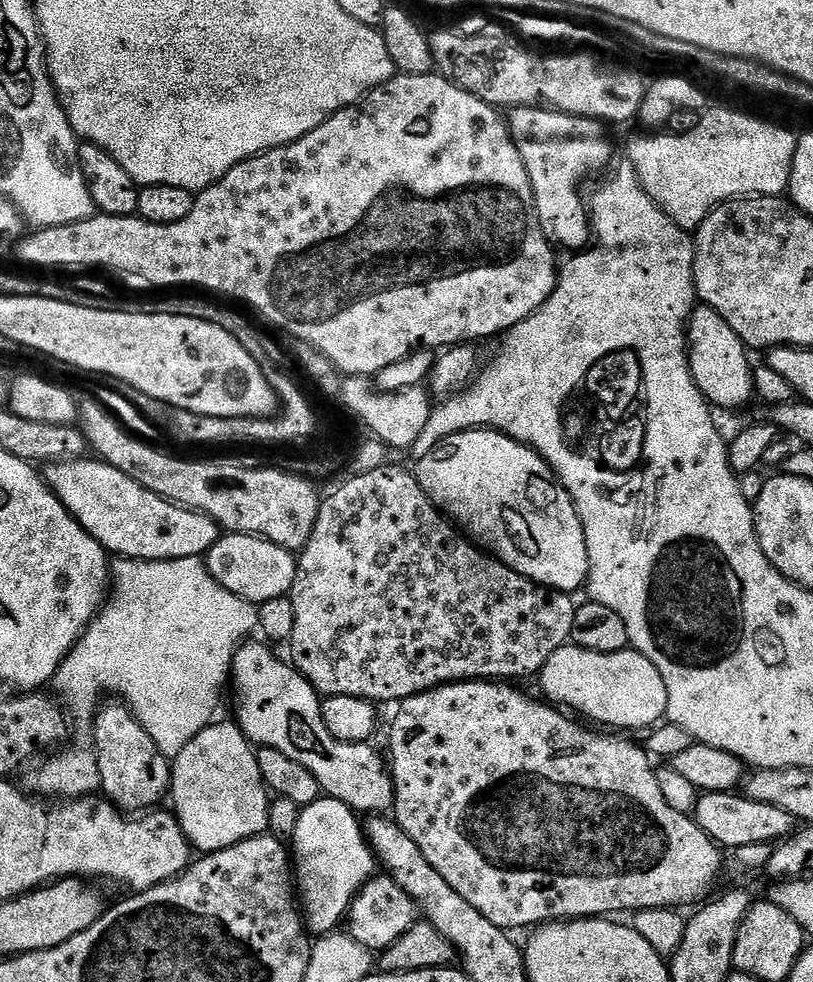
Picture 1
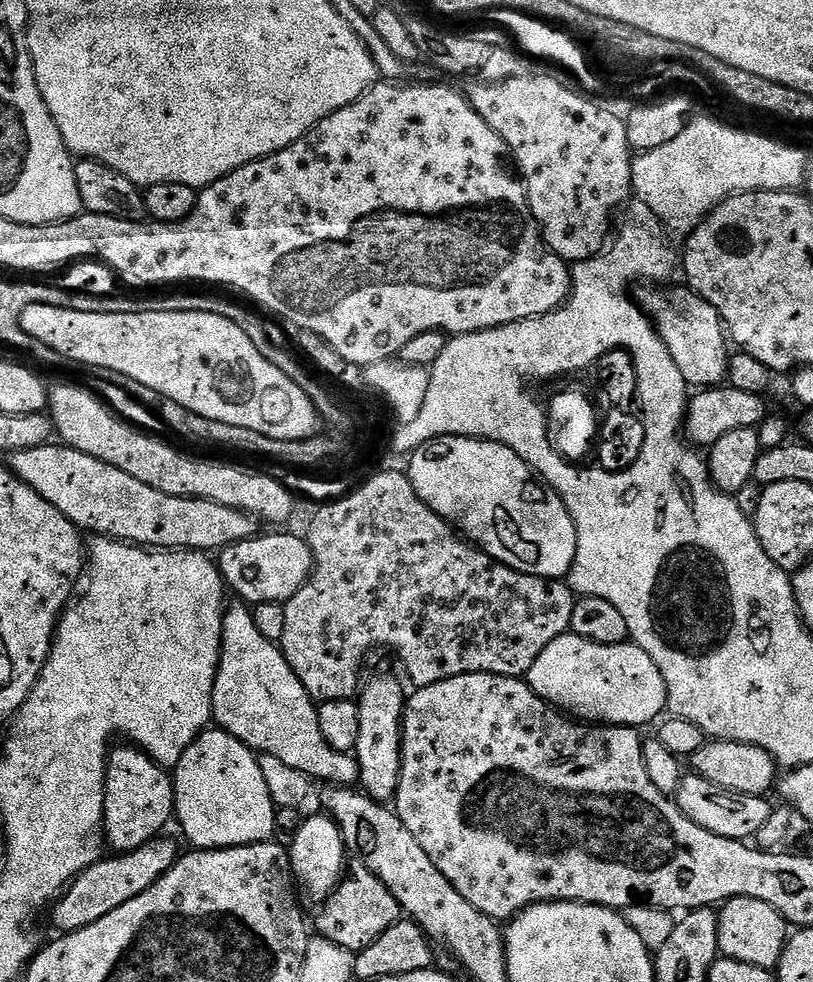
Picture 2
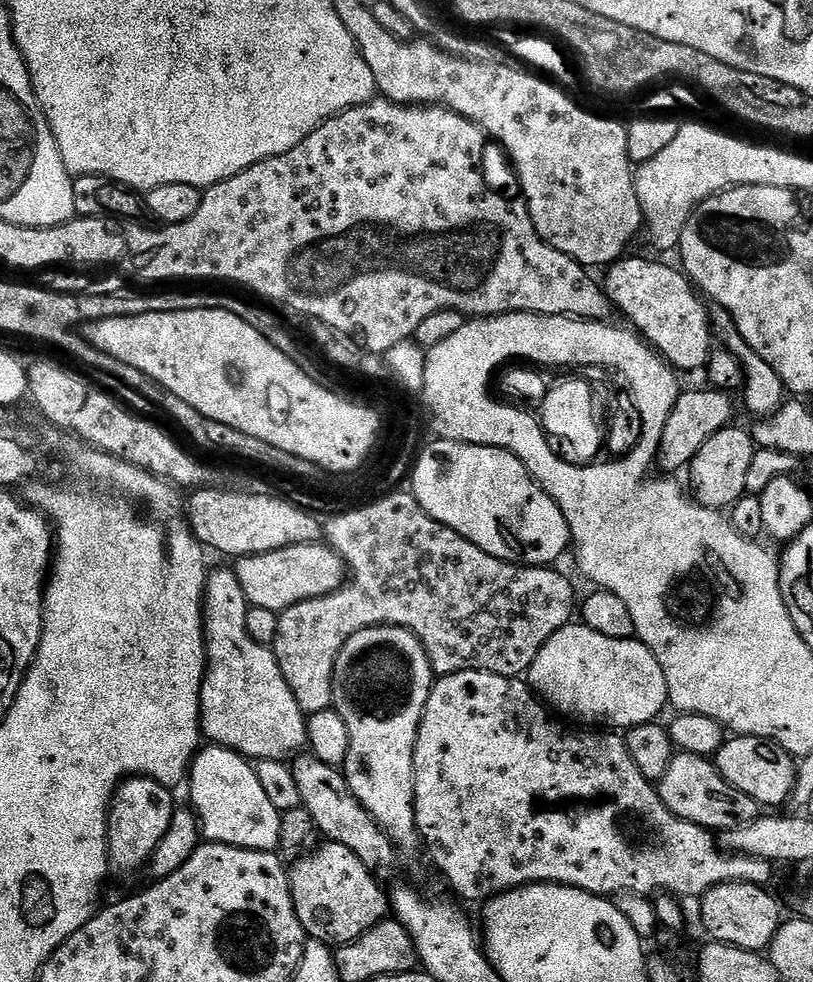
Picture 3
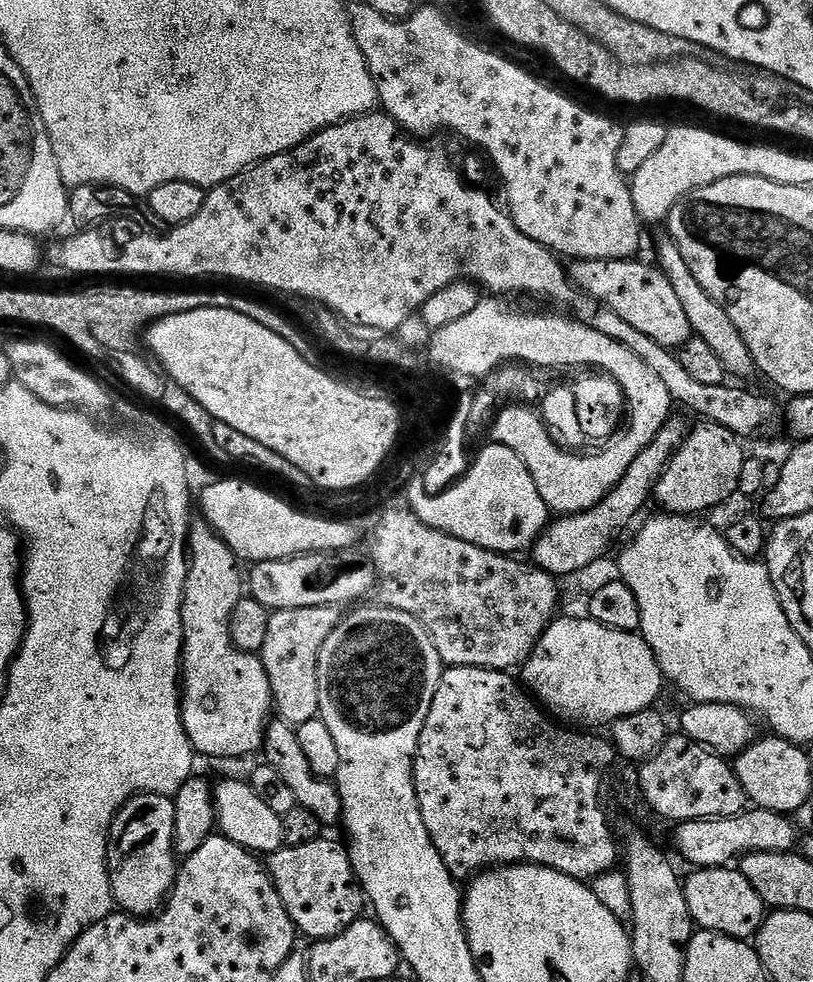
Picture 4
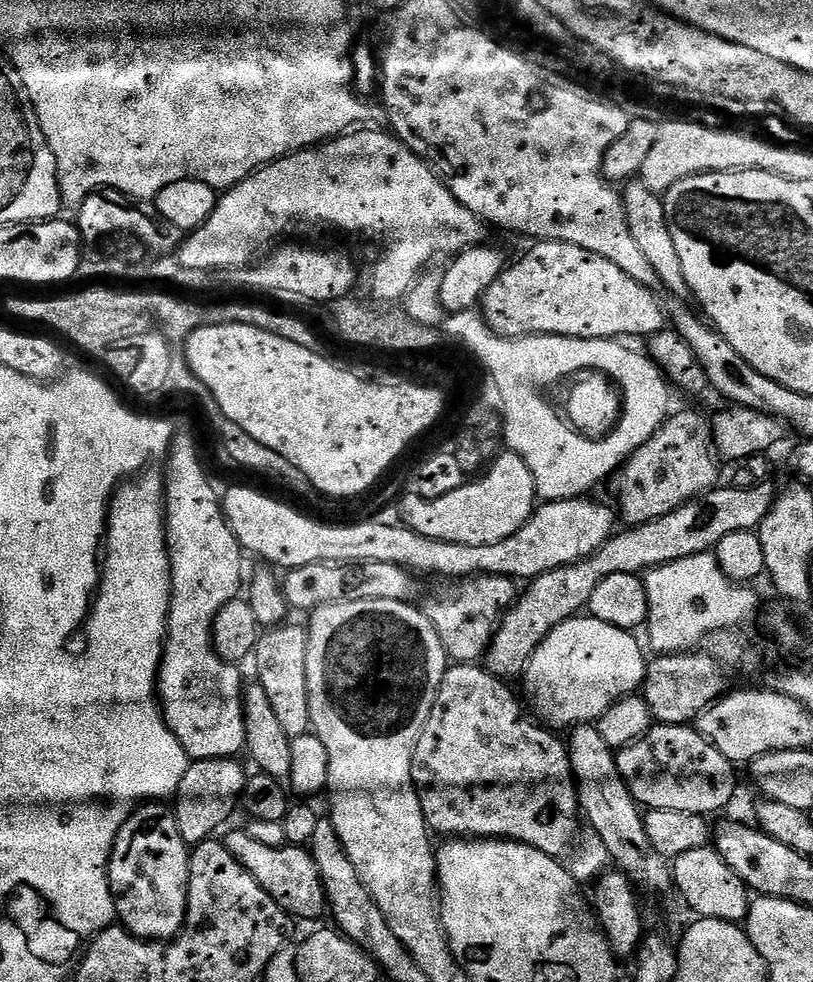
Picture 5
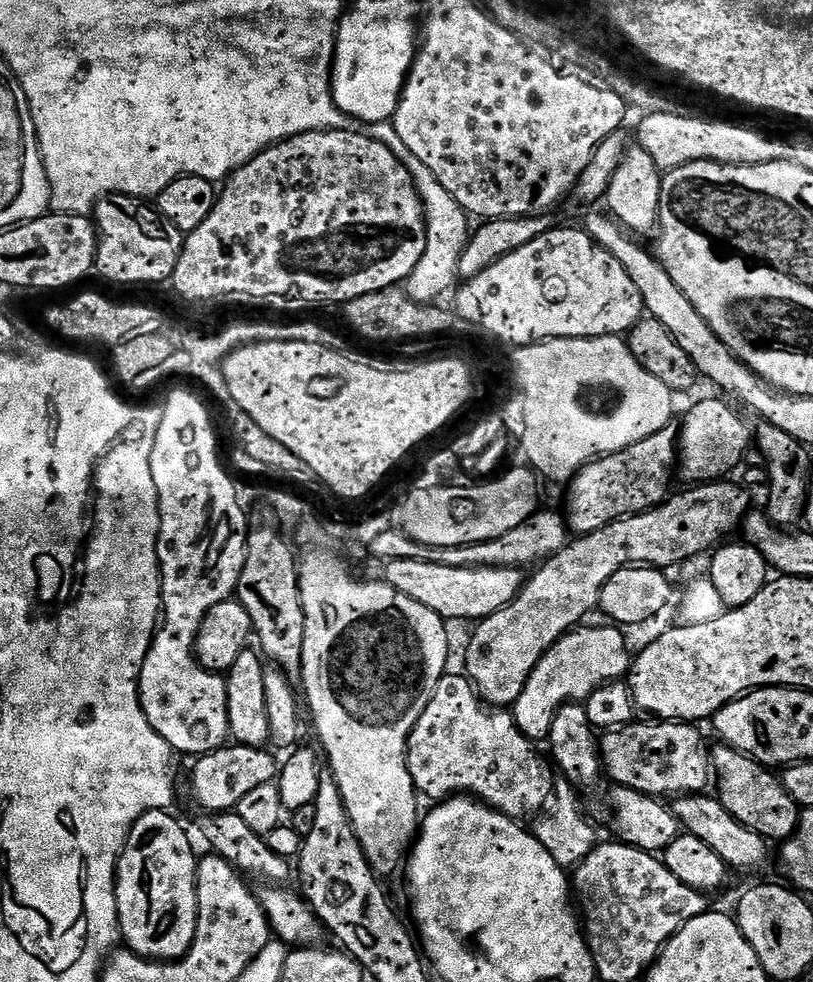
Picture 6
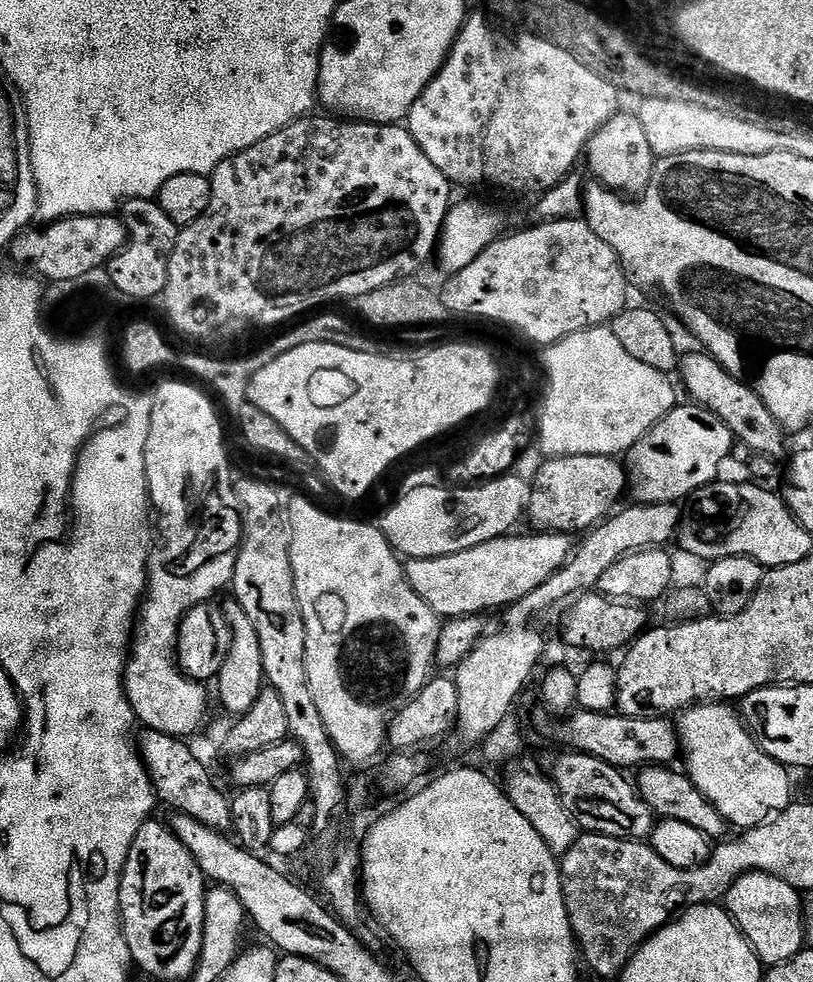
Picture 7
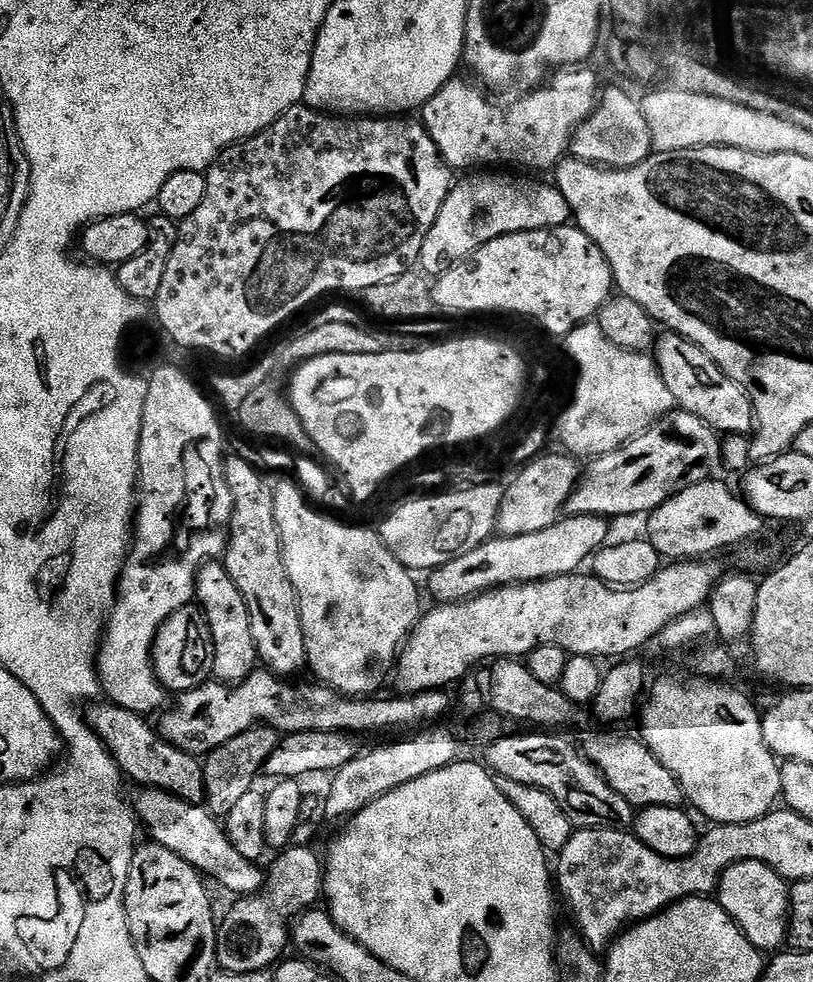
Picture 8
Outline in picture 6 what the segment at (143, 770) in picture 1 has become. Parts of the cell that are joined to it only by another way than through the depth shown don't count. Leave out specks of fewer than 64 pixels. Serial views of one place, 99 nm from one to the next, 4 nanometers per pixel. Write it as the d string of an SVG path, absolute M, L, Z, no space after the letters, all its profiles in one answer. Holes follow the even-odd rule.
M168 810L142 814L116 863L116 905L123 943L138 955L161 962L181 960L187 954L196 937L198 918L198 856L192 853L187 830L172 814Z

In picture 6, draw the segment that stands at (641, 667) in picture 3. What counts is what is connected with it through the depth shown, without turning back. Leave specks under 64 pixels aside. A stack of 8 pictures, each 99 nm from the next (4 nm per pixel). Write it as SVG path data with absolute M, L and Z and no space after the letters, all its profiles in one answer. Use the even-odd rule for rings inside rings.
M577 627L569 631L564 637L540 659L538 666L530 674L526 682L526 690L516 703L511 705L510 711L519 728L527 729L528 708L536 716L544 716L545 721L552 721L554 714L563 704L583 702L594 690L611 680L627 677L630 671L630 652L628 644L619 627L584 628Z

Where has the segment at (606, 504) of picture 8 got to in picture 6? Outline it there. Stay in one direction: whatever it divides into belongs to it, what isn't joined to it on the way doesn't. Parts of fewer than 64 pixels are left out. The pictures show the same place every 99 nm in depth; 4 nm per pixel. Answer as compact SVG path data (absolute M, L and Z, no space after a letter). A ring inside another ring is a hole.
M727 399L700 400L684 416L684 424L679 425L678 472L688 482L716 482L727 472L744 464L744 455L753 447L754 432L748 424L735 412Z

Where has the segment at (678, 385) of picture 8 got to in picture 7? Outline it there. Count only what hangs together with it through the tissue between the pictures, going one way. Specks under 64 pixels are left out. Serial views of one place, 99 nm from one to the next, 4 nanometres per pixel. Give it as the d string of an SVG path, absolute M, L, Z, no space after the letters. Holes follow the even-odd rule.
M697 350L689 356L685 355L678 365L678 377L684 383L691 399L700 407L710 410L730 429L733 437L739 443L750 446L750 450L757 456L769 456L772 460L780 460L787 450L788 444L783 440L782 429L779 422L770 414L766 402L750 390L740 380L728 375L728 371L710 355Z

